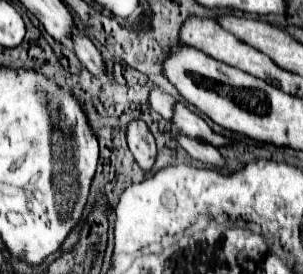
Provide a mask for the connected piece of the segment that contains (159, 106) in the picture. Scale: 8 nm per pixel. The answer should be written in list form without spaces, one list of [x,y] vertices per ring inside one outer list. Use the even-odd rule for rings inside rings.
[[[159,88],[151,90],[149,106],[151,106],[155,112],[159,112],[165,120],[169,120],[169,122],[173,122],[173,108],[175,108],[175,104],[177,104],[177,100],[175,100],[173,96],[161,92]]]

